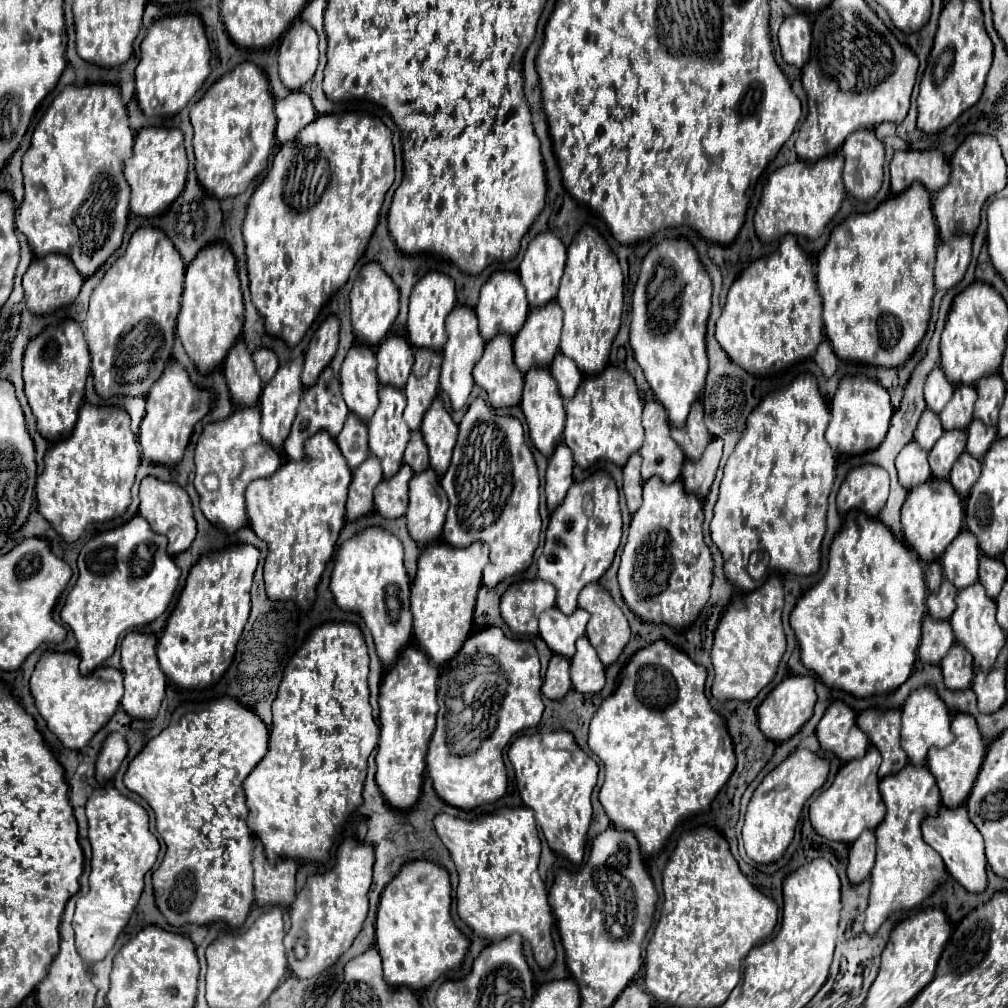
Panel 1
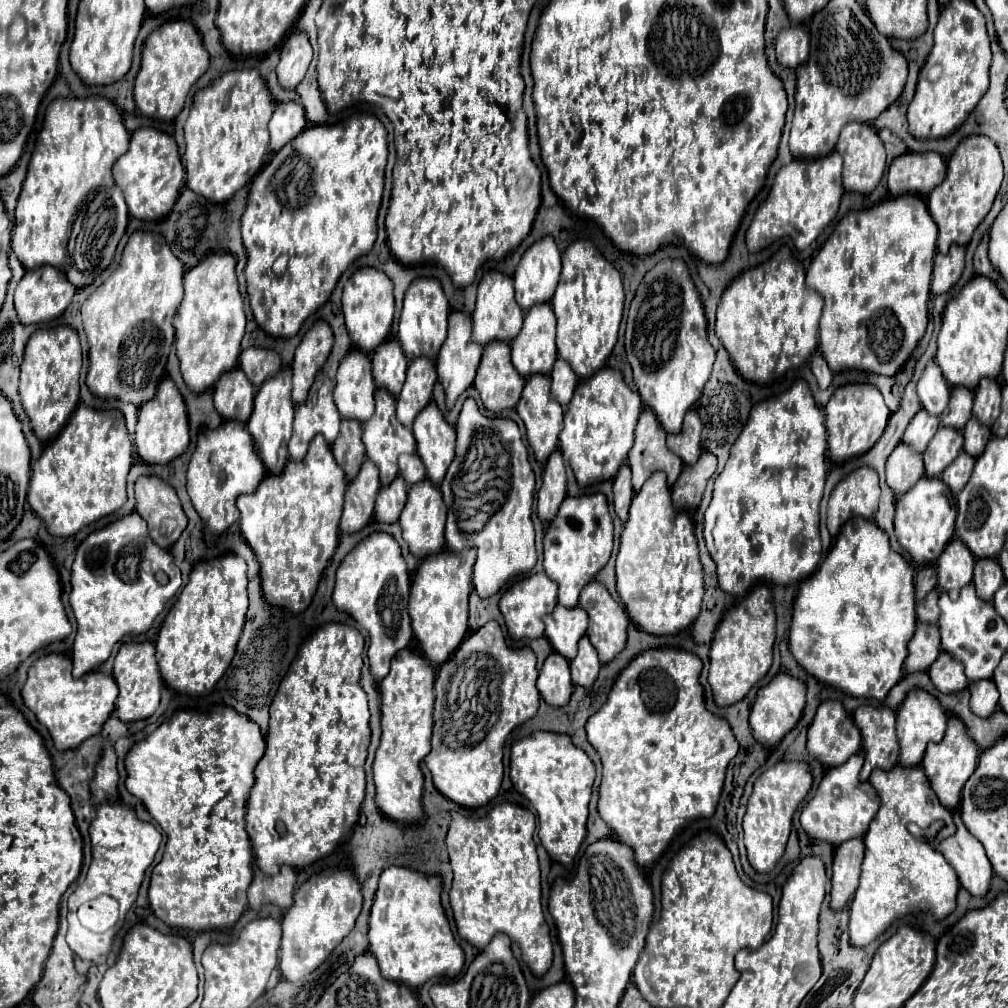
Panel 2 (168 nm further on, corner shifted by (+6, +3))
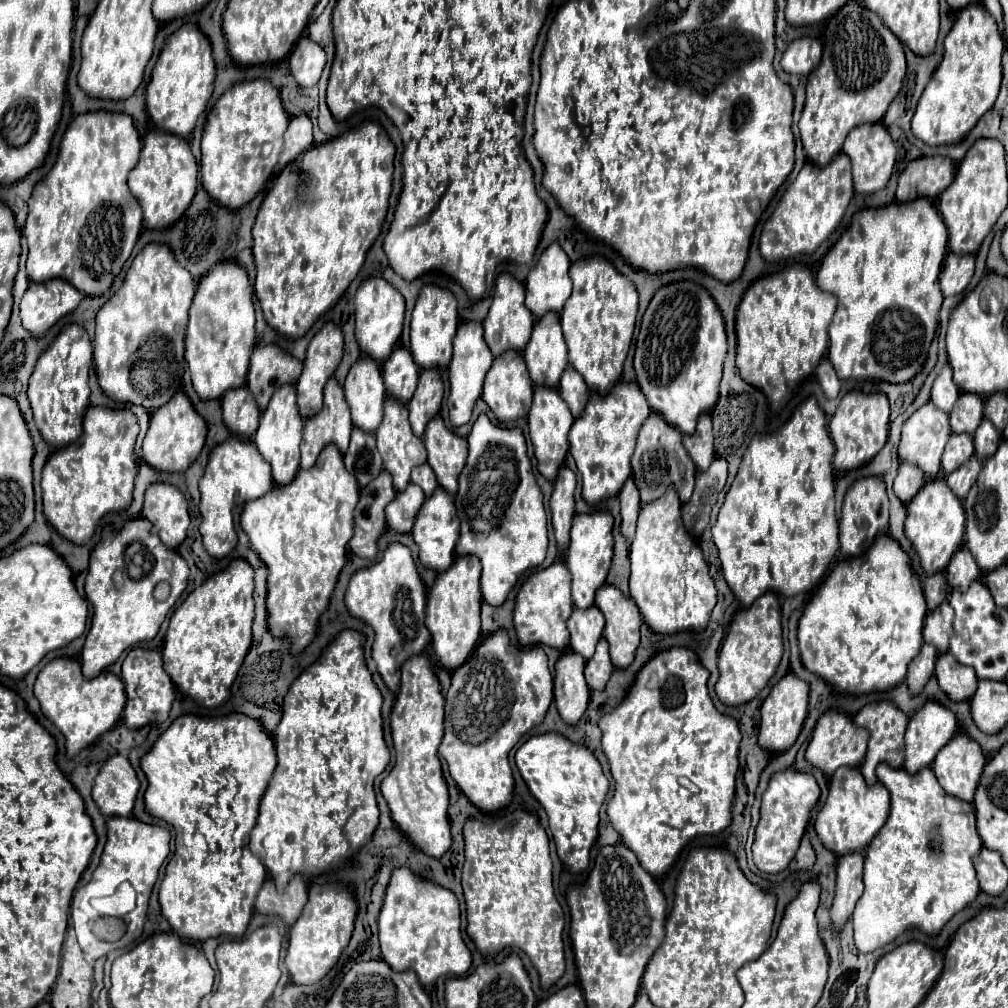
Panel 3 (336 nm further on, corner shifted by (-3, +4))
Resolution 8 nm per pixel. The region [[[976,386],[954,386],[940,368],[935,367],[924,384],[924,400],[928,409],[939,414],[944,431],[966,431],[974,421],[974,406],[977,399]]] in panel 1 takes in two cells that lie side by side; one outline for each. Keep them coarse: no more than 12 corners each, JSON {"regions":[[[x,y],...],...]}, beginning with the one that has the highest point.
{"regions":[[[940,366],[924,384],[928,409],[941,414],[952,399],[954,384]],[[956,385],[939,414],[944,431],[974,421],[976,386]]]}

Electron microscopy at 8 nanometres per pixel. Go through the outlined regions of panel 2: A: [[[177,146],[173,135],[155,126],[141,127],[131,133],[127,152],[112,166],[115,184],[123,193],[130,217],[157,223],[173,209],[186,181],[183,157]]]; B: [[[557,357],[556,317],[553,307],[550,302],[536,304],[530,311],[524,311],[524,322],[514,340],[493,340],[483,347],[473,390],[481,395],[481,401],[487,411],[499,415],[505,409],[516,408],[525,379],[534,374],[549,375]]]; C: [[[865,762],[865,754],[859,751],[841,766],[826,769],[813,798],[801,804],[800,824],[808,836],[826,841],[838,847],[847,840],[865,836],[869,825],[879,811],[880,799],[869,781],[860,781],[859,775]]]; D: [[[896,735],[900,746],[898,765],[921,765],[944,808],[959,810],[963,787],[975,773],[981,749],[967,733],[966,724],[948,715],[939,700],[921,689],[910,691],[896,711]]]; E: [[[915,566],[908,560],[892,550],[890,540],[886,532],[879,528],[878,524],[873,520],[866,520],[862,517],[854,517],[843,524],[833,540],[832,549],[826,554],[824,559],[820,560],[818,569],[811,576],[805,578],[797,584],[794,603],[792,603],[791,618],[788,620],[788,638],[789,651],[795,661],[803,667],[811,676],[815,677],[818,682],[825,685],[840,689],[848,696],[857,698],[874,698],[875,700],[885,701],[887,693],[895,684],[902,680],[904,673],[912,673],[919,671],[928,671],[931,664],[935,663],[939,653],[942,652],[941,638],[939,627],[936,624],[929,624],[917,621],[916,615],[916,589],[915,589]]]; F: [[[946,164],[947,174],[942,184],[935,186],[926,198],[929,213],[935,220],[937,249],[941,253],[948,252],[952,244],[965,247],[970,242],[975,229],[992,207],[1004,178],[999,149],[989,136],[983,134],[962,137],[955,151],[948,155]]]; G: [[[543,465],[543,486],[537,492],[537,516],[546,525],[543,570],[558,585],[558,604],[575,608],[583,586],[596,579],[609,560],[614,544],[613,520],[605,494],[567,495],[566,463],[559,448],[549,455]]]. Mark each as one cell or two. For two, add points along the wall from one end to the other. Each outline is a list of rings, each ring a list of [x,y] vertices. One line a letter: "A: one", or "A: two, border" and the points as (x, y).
A: one
B: two, border (510, 342), (510, 360), (514, 369), (524, 379)
C: one
D: two, border (949, 716), (942, 739), (938, 743), (930, 742), (926, 746), (921, 764)
E: two, border (918, 622), (907, 644), (907, 655), (903, 663), (905, 671)
F: one
G: two, border (567, 496), (559, 504), (556, 513), (545, 524)

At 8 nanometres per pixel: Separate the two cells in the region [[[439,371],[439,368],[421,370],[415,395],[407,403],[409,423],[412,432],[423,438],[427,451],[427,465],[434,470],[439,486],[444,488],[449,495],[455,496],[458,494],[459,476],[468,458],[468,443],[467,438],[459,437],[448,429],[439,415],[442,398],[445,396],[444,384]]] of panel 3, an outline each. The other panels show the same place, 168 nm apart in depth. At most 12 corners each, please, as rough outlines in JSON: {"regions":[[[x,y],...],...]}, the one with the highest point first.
{"regions":[[[439,368],[421,370],[407,403],[420,438],[440,414],[445,390]],[[438,414],[426,426],[427,465],[449,495],[458,494],[467,438]]]}

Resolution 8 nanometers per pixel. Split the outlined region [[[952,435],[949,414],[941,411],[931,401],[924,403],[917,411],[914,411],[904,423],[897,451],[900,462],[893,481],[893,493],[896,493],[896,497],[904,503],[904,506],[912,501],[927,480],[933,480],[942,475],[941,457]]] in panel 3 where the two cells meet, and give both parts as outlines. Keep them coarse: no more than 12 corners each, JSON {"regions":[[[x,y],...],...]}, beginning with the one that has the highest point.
{"regions":[[[928,401],[901,429],[897,456],[927,480],[942,475],[953,432]],[[900,461],[893,493],[907,506],[926,483],[920,468]]]}

